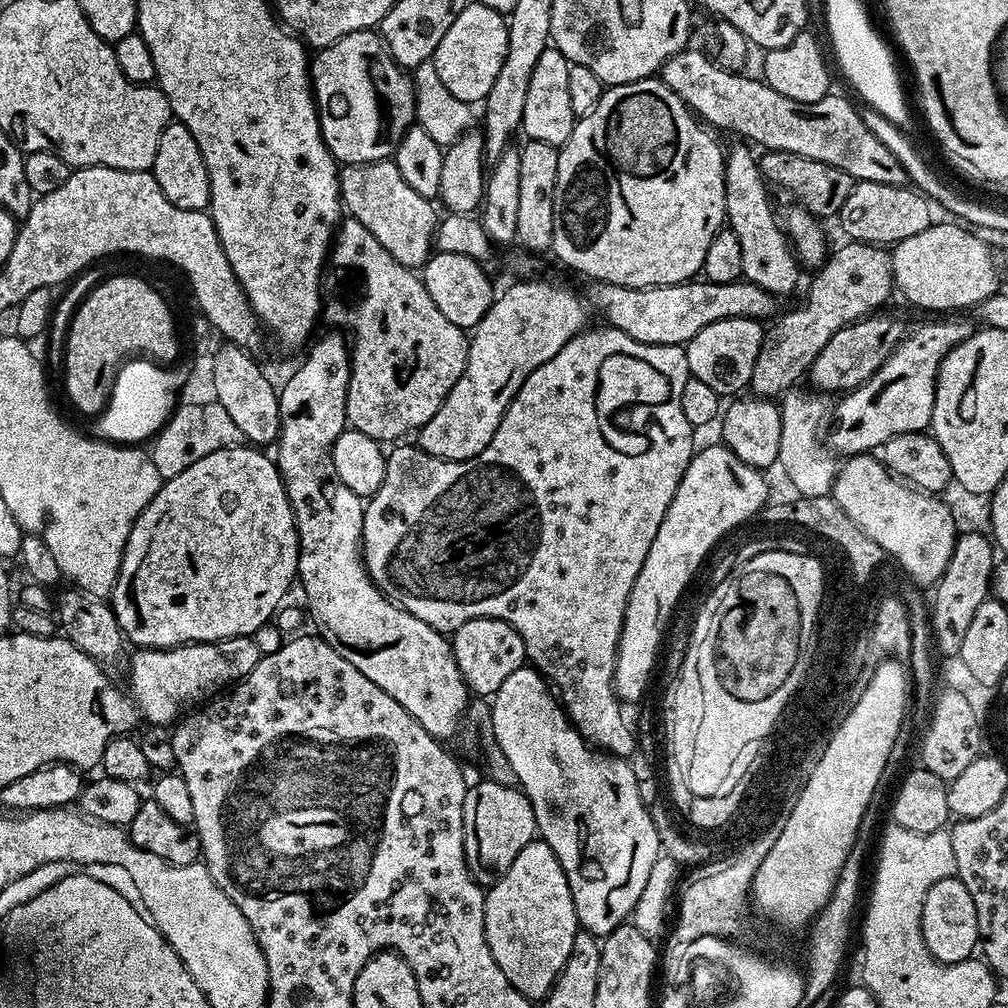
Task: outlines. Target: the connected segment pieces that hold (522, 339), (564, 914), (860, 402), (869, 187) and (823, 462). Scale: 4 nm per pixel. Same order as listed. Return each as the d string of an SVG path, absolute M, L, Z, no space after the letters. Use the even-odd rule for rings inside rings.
M524 278L492 301L490 310L471 329L468 361L462 378L454 382L438 414L418 429L418 447L444 460L469 460L480 456L494 438L510 402L522 382L538 366L550 362L570 338L585 331L589 305L585 297L552 280Z
M531 840L500 879L487 889L484 925L490 954L494 954L502 974L529 1000L543 1001L566 966L580 928L568 879L546 841Z
M936 318L933 324L924 324L913 332L911 329L892 356L886 358L885 364L868 381L837 399L840 401L836 409L830 412L832 429L826 432L826 444L833 453L844 458L868 454L880 449L897 434L922 432L931 425L940 363L954 346L970 338L974 331L971 319L948 319L952 318Z
M859 181L853 183L850 198L838 214L840 228L847 239L862 244L894 246L914 234L922 234L934 223L933 205L927 196L915 187L902 185L882 185L879 182Z
M793 390L785 392L782 399L779 401L780 417L782 418L782 438L780 439L780 458L778 461L779 467L784 467L784 472L788 475L788 480L792 483L794 493L801 497L810 496L827 496L831 493L832 482L836 479L838 471L838 460L835 455L823 443L816 444L816 439L821 439L822 428L820 432L820 423L825 423L826 408L824 412L824 404L819 400L821 397L807 396L801 390Z

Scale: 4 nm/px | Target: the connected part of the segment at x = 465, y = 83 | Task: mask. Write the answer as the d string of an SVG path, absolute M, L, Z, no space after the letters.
M470 2L462 14L454 18L442 42L438 42L438 50L431 62L442 78L442 86L446 86L454 98L462 98L462 102L476 106L490 94L490 86L494 86L494 78L498 78L498 70L502 70L507 45L508 25L505 17L490 6Z

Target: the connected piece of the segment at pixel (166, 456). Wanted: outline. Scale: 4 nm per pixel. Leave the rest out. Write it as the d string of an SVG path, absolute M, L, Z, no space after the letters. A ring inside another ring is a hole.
M215 400L209 402L181 403L171 414L169 420L153 439L149 456L154 462L154 468L158 471L161 481L177 477L178 474L204 458L215 450L239 447L245 443L242 430L231 419L222 406Z

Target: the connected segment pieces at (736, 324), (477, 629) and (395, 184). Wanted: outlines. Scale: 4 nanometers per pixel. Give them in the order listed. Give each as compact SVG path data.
M722 318L722 322L710 322L710 326L698 330L686 345L691 379L706 382L706 386L722 398L743 393L740 391L751 385L754 362L758 362L758 350L762 350L765 331L761 321L750 318Z
M494 618L471 620L458 626L455 632L451 633L450 639L454 658L458 662L458 670L462 670L462 678L475 695L477 692L478 695L485 696L485 698L495 696L498 686L502 686L502 682L506 682L506 678L510 678L510 674L514 674L514 670L525 667L526 653L522 638L504 620L495 620Z
M391 159L375 160L373 164L350 164L341 167L339 173L340 198L347 215L362 222L402 266L423 269L434 252L438 223L438 211L432 205L435 203L412 189Z

